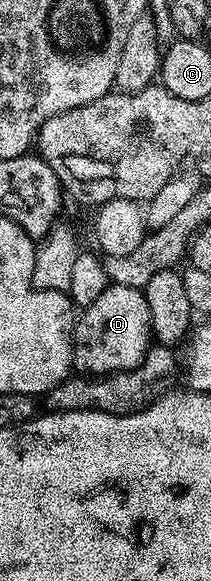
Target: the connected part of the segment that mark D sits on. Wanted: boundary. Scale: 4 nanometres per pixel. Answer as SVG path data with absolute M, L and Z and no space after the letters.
M110 284L109 288L95 299L95 303L80 310L73 327L73 369L81 375L104 375L131 371L143 363L147 351L154 340L151 327L151 311L147 311L147 299L144 292L131 287Z

